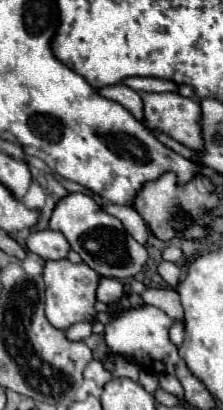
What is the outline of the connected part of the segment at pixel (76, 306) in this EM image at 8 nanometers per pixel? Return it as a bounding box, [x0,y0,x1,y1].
[43,259,99,329]

